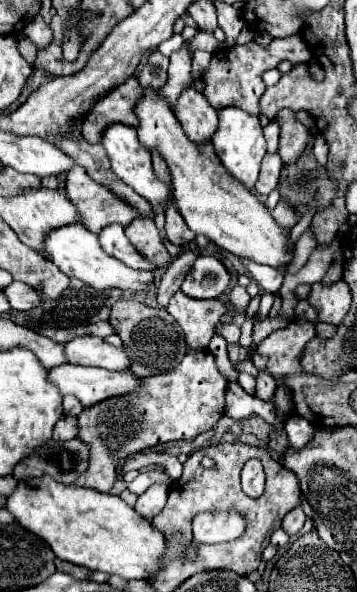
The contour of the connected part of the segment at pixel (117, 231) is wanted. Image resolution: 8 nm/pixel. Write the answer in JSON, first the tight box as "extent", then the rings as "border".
{"extent":[98,225,152,271],"border":[[[108,225],[108,227],[104,227],[98,233],[98,239],[100,239],[100,247],[108,255],[114,255],[118,261],[126,263],[128,267],[152,271],[152,265],[132,247],[128,237],[124,235],[124,227],[122,225]]]}

